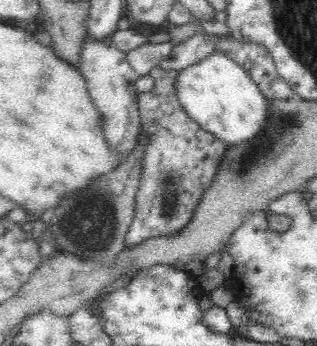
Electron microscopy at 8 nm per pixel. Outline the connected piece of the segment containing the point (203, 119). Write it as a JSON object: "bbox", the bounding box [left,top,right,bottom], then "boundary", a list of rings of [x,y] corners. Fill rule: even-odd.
{"bbox":[175,52,269,147],"boundary":[[[221,52],[201,59],[199,63],[179,70],[175,77],[177,99],[201,128],[219,138],[228,147],[244,147],[257,139],[257,133],[269,119],[269,98],[266,98],[255,81],[235,60]]]}

